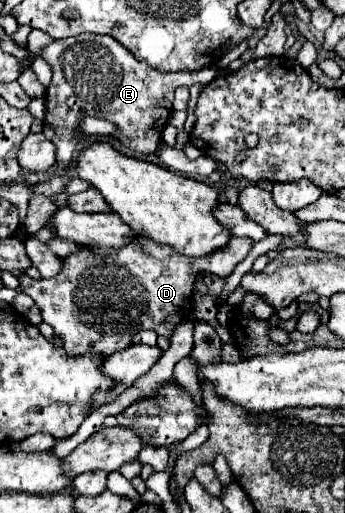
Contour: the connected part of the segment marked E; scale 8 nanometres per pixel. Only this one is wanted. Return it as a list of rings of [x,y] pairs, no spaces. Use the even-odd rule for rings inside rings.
[[[32,30],[26,48],[30,54],[40,54],[52,66],[54,72],[44,98],[48,108],[48,114],[44,118],[44,134],[50,142],[54,142],[56,162],[62,168],[66,168],[74,156],[74,148],[80,140],[76,124],[84,116],[100,116],[104,120],[110,120],[112,124],[118,126],[116,138],[122,144],[130,146],[136,152],[154,154],[158,148],[160,132],[166,126],[172,112],[174,90],[178,86],[208,84],[218,76],[216,66],[206,66],[190,74],[188,72],[162,74],[134,60],[134,56],[122,44],[102,34],[78,34],[56,40],[42,30]],[[80,110],[88,112],[80,114]]]

